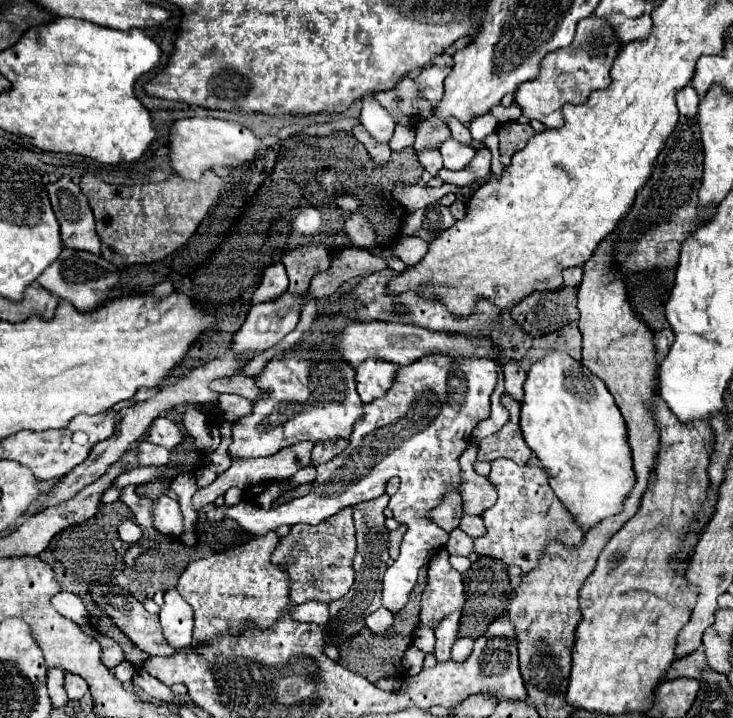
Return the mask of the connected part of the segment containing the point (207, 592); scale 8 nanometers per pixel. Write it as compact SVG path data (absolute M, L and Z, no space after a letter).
M269 531L263 537L253 537L245 545L231 547L187 565L179 579L177 591L191 603L195 611L195 641L209 641L221 633L241 633L247 621L253 621L263 629L273 625L283 607L289 603L291 583L287 571L281 569L281 565L271 563L271 555L279 541L281 535Z

